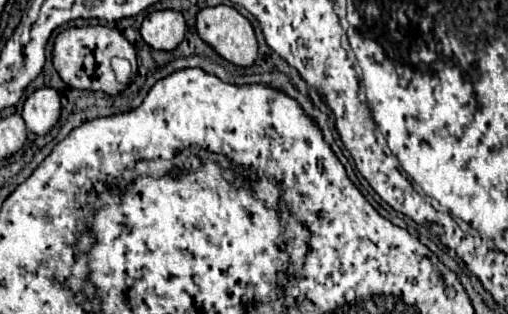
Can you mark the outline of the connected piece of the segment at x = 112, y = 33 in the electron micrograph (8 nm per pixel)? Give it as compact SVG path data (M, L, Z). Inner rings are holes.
M81 26L81 28L67 28L63 30L55 42L53 42L53 66L59 72L61 80L71 88L81 90L103 90L105 94L119 94L125 90L121 82L117 82L113 70L111 70L111 58L127 58L137 68L137 58L133 46L125 40L125 36L119 30L107 28L107 26Z

